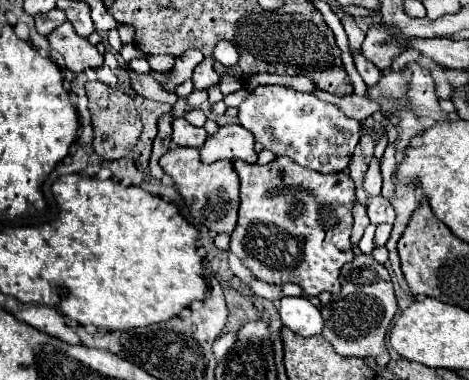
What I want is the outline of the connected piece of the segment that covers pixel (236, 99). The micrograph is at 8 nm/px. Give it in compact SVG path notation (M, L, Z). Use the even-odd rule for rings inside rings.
M244 87L239 91L224 96L223 101L227 107L238 107L243 102L243 99L249 94Z

